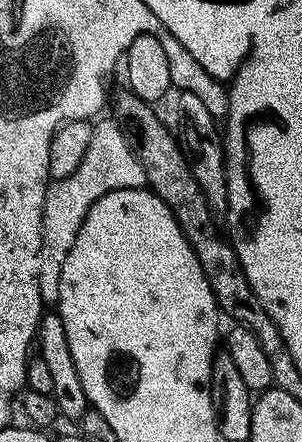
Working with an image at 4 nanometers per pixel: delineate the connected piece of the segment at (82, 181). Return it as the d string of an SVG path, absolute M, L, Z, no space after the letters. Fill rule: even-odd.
M114 119L101 120L94 128L94 139L90 139L90 151L82 159L82 167L70 175L70 179L55 182L48 190L44 204L44 252L45 266L59 267L74 251L74 243L98 199L123 189L142 189L147 186L146 171L140 158L128 141L128 136L120 130Z

